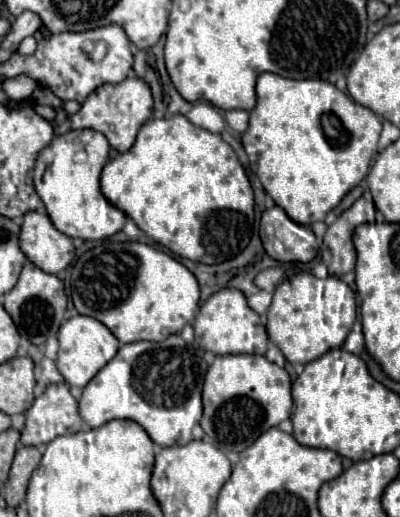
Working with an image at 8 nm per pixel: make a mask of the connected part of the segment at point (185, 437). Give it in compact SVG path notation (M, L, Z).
M171 335L161 343L137 341L137 343L121 345L117 355L83 389L83 397L79 399L81 419L89 427L101 427L111 419L131 419L147 431L153 443L161 447L187 445L193 439L191 429L199 423L203 415L203 407L201 407L203 377L199 377L197 371L199 371L199 363L195 359L195 353L187 347L187 343L179 335Z

